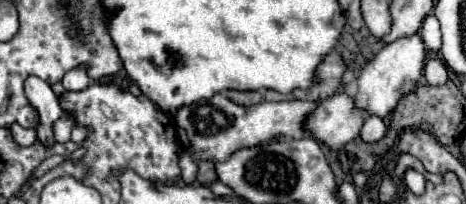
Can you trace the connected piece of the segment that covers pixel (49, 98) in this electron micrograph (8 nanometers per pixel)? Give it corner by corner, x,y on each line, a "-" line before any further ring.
30,76
24,84
26,88
26,98
30,100
30,104
38,110
40,114
40,126
38,126
38,142
52,148
56,144
54,140
54,132
52,132
52,124
64,116
64,110
58,102
58,96
52,92
52,88
40,80
38,76

